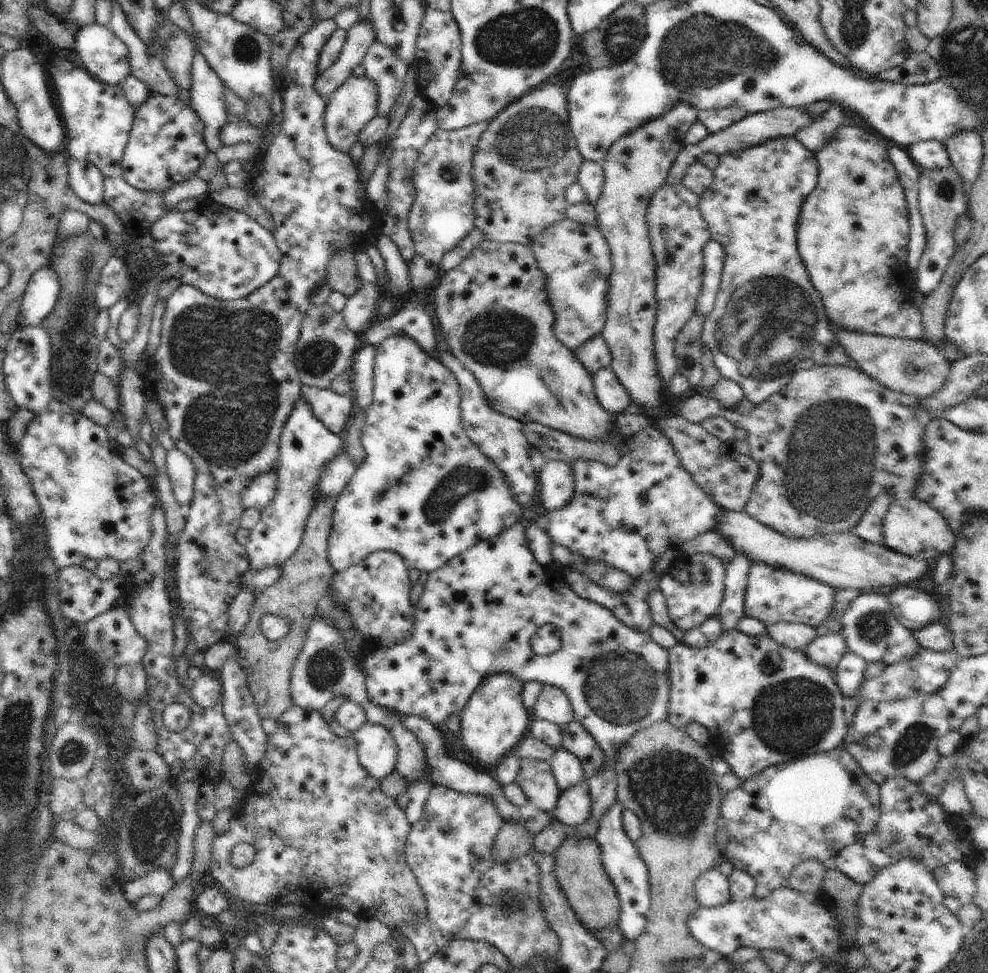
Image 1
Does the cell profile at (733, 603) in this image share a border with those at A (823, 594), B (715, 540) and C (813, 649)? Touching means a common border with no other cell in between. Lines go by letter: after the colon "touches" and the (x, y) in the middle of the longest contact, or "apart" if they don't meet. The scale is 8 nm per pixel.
A: touches (745, 590)
B: touches (732, 560)
C: apart

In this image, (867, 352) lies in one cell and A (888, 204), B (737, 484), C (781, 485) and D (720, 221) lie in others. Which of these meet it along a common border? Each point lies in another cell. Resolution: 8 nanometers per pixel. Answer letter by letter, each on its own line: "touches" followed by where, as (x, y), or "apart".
A: touches (874, 334)
B: apart
C: touches (878, 381)
D: touches (842, 345)

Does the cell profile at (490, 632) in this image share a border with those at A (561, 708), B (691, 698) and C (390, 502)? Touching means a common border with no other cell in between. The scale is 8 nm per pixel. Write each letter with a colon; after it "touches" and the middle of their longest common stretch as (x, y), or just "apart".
A: touches (565, 695)
B: touches (669, 684)
C: touches (473, 545)

